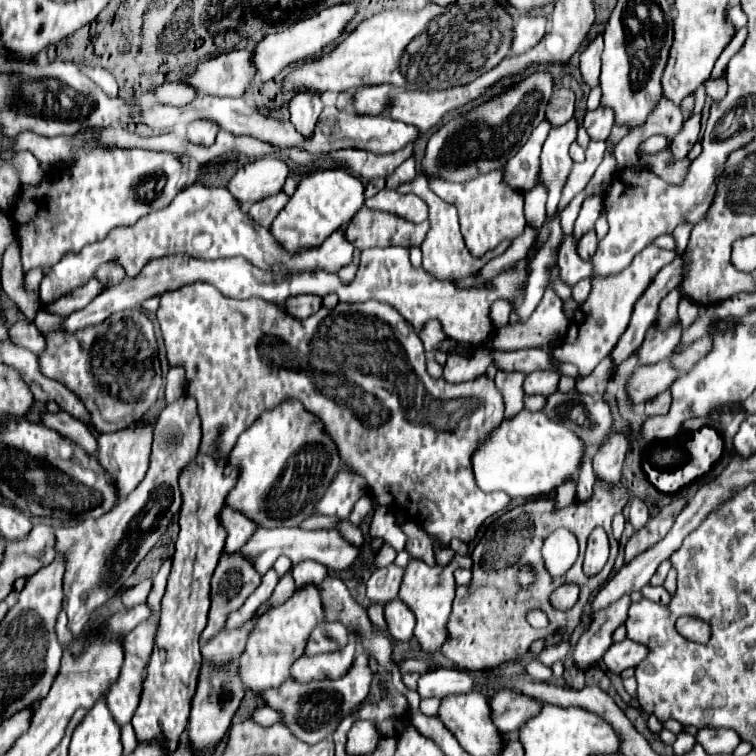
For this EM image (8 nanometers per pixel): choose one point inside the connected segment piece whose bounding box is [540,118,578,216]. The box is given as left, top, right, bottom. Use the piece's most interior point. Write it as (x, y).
(555, 163)

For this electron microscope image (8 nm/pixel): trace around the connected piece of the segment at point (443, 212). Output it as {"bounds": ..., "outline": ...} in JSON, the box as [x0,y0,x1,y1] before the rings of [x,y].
{"bounds":[396,174,510,280],"outline":[[[418,174],[414,180],[410,182],[404,182],[402,186],[396,188],[396,192],[400,194],[416,194],[420,196],[426,204],[428,204],[428,222],[430,222],[430,230],[422,242],[422,268],[432,274],[434,278],[440,278],[440,280],[458,280],[458,278],[466,278],[466,276],[472,276],[472,274],[478,274],[484,264],[488,264],[492,258],[500,256],[506,252],[506,248],[510,246],[510,242],[500,242],[500,246],[496,246],[494,250],[490,250],[490,254],[484,254],[480,258],[474,258],[468,250],[466,250],[466,244],[464,244],[464,238],[462,234],[458,232],[458,214],[456,214],[456,208],[448,202],[444,202],[442,198],[438,198],[426,184],[426,178],[422,174]]]}

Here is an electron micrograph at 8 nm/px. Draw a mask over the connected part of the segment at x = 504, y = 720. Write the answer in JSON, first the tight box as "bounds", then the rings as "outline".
{"bounds":[490,690,540,734],"outline":[[[500,690],[490,698],[490,708],[492,708],[494,724],[498,726],[498,730],[502,734],[506,734],[506,732],[518,730],[522,726],[522,722],[526,722],[534,714],[538,714],[540,704],[522,694],[516,694],[510,690]]]}

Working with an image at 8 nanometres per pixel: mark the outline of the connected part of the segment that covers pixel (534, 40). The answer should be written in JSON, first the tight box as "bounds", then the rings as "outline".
{"bounds":[512,16,546,54],"outline":[[[524,16],[514,26],[514,42],[512,42],[512,54],[522,54],[536,46],[540,38],[546,34],[546,16]]]}

